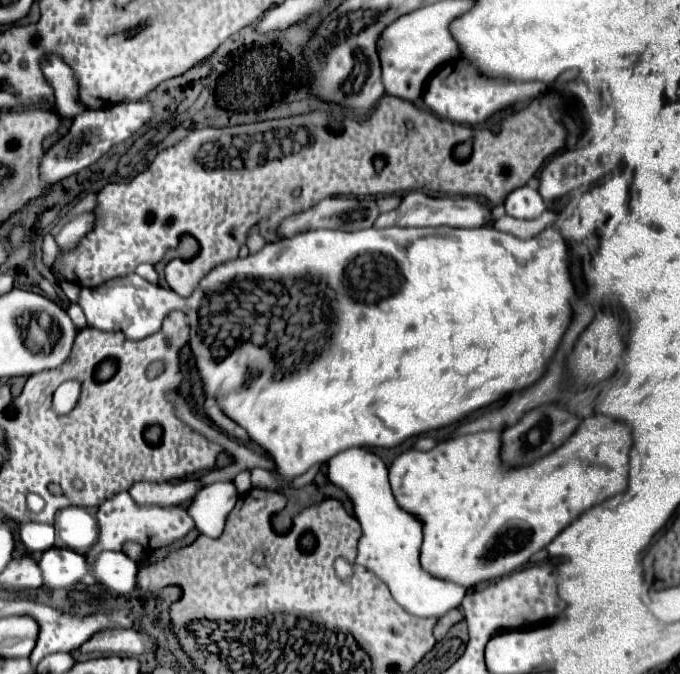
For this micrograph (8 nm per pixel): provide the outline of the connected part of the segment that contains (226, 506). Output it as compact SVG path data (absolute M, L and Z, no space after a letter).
M213 482L193 496L187 512L201 534L217 538L223 532L225 518L235 502L237 490L229 482Z

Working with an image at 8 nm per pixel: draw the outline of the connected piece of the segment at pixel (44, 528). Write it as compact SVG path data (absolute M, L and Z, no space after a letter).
M27 522L19 524L19 542L23 544L27 554L37 554L53 548L53 526L47 524L37 524L37 522Z

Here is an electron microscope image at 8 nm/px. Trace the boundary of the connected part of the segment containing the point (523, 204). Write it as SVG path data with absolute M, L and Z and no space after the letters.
M523 186L513 190L507 200L505 200L505 210L509 216L515 218L523 218L523 220L533 220L537 216L541 216L541 212L545 212L545 202L539 196L537 190Z

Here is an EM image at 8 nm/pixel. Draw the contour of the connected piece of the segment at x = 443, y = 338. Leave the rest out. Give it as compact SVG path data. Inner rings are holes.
M449 226L367 228L367 230L357 230L357 232L311 230L311 232L297 234L293 238L283 238L283 240L265 244L257 254L249 254L241 260L235 258L231 262L215 266L207 276L201 278L199 288L189 298L183 300L181 310L189 316L189 328L191 328L189 348L195 352L195 366L201 376L205 396L215 398L219 408L223 410L223 414L229 416L233 422L237 422L241 428L245 428L249 438L253 442L257 442L261 448L265 448L275 458L277 469L254 468L250 471L252 488L279 491L284 486L283 482L291 481L291 478L307 472L315 464L329 462L335 454L339 454L347 448L353 448L353 446L363 446L363 448L399 446L403 440L407 440L411 436L449 426L449 424L461 420L463 416L467 416L469 412L489 406L491 402L499 400L501 396L533 384L543 374L549 358L553 356L561 336L565 334L565 330L569 326L571 286L573 284L571 284L571 278L567 272L567 242L561 236L561 232L557 232L557 228L547 228L545 232L541 232L535 238L529 238L529 240L519 240L515 236L509 236L505 232L499 232L499 230L487 228L487 226L481 226L481 228L449 228ZM325 288L329 288L329 296L333 296L333 328L329 328L329 332L327 332L327 326L331 322L331 310L329 310L331 300L325 296ZM271 318L273 318L273 338L269 344L267 332L269 332ZM257 320L261 320L261 328L265 326L265 330L267 330L265 342L261 342L261 346L267 344L267 346L271 346L273 352L277 352L275 368L273 368L273 356L269 356L269 352L265 352L265 348L257 348L257 344L243 344L245 340L251 340ZM193 330L197 330L195 336L191 336ZM285 332L287 332L287 342L283 342L279 346L279 338L285 338Z

